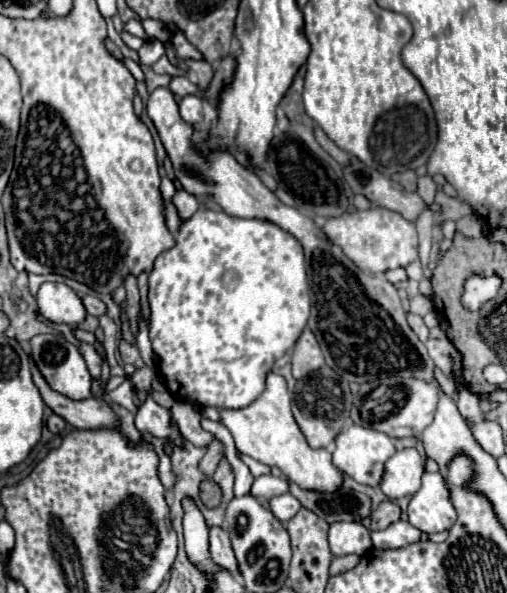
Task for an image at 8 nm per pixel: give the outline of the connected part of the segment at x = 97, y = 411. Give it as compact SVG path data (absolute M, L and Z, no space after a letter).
M31 358L31 372L33 372L33 382L39 388L43 402L55 414L65 418L71 426L75 426L79 430L99 430L99 428L117 426L117 418L105 400L91 396L87 400L75 402L75 400L55 392L55 390L51 390L51 386L43 378L43 374L39 372L33 358Z

